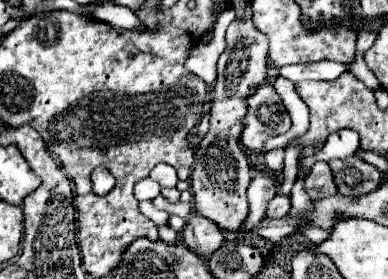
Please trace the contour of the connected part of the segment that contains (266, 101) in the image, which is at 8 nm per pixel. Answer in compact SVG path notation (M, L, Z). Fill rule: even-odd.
M260 86L248 98L248 114L244 118L242 144L248 150L260 152L264 144L290 130L290 116L272 86Z

